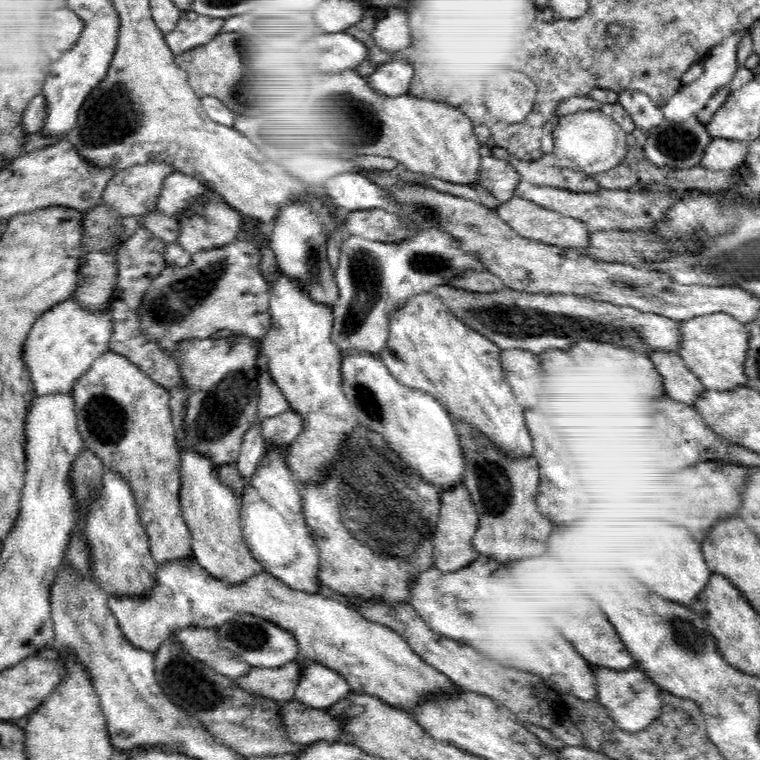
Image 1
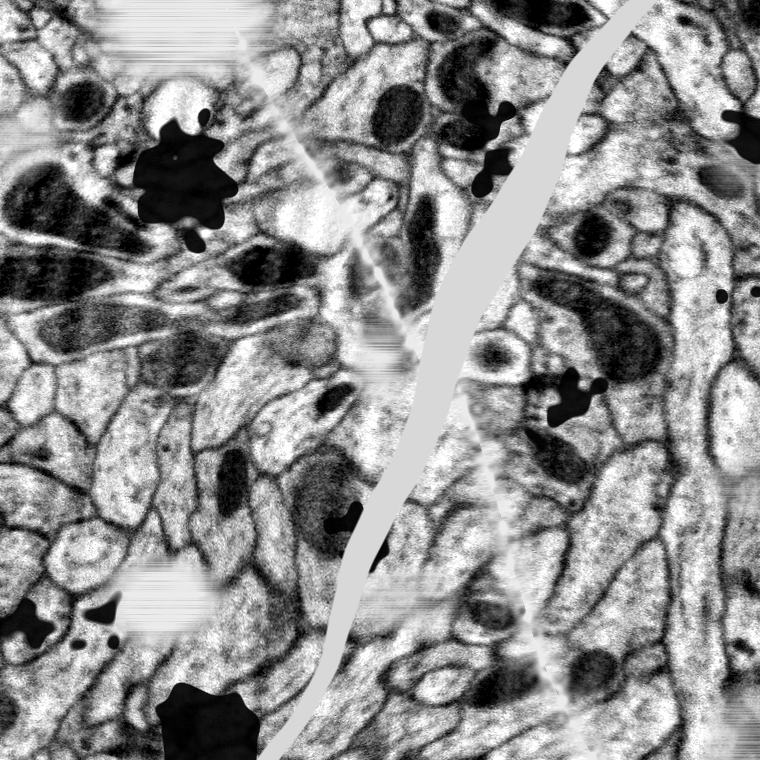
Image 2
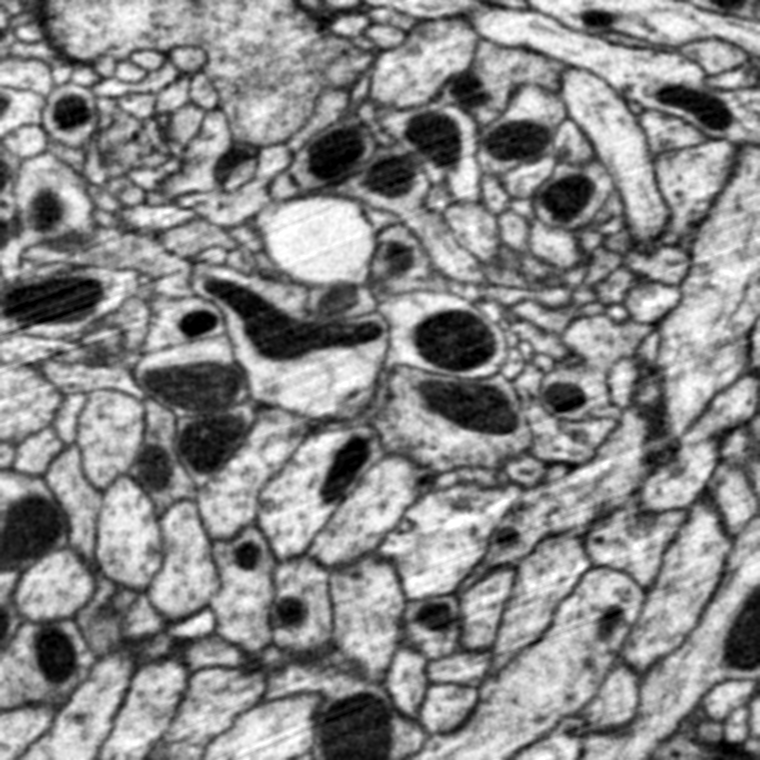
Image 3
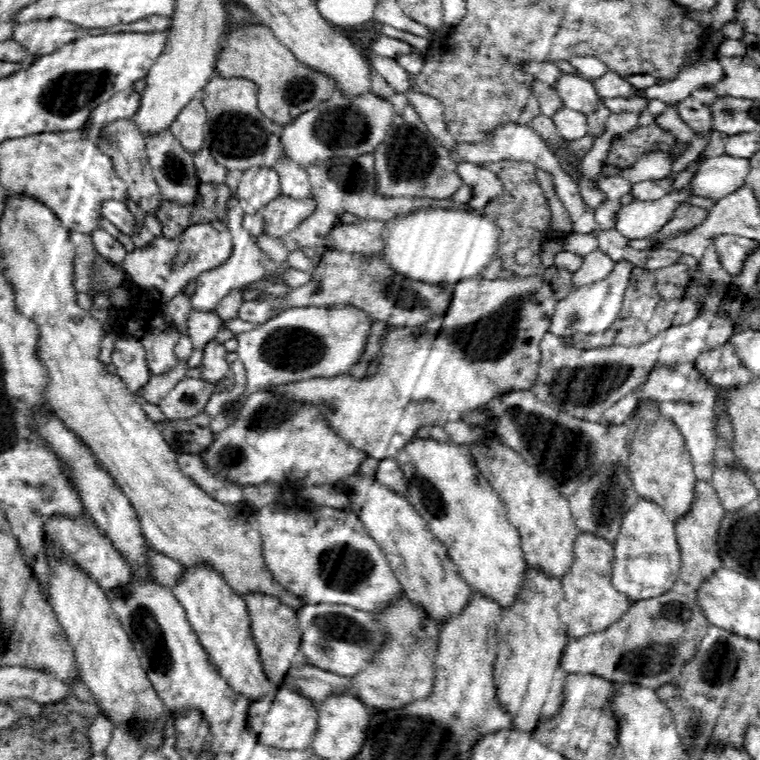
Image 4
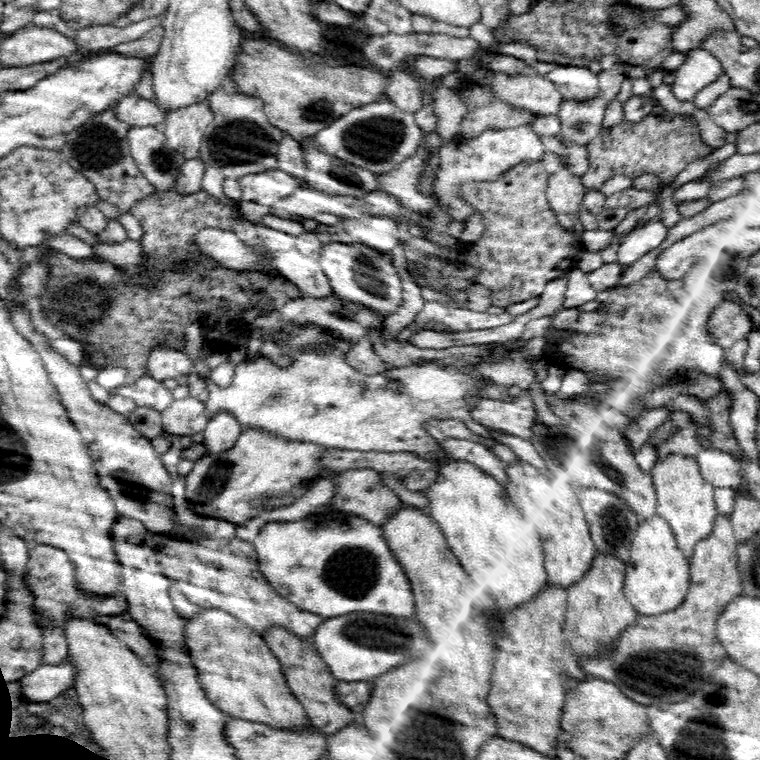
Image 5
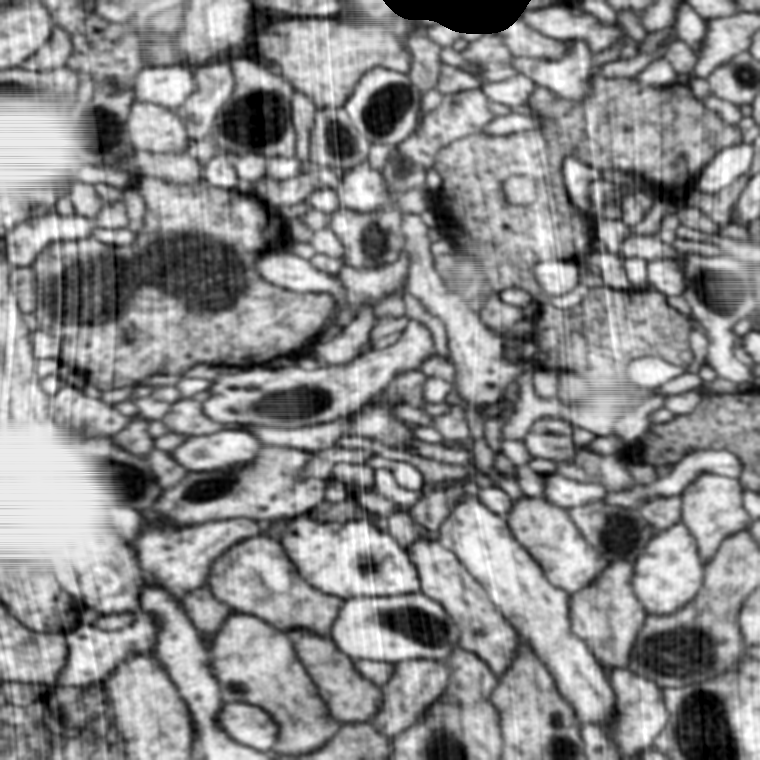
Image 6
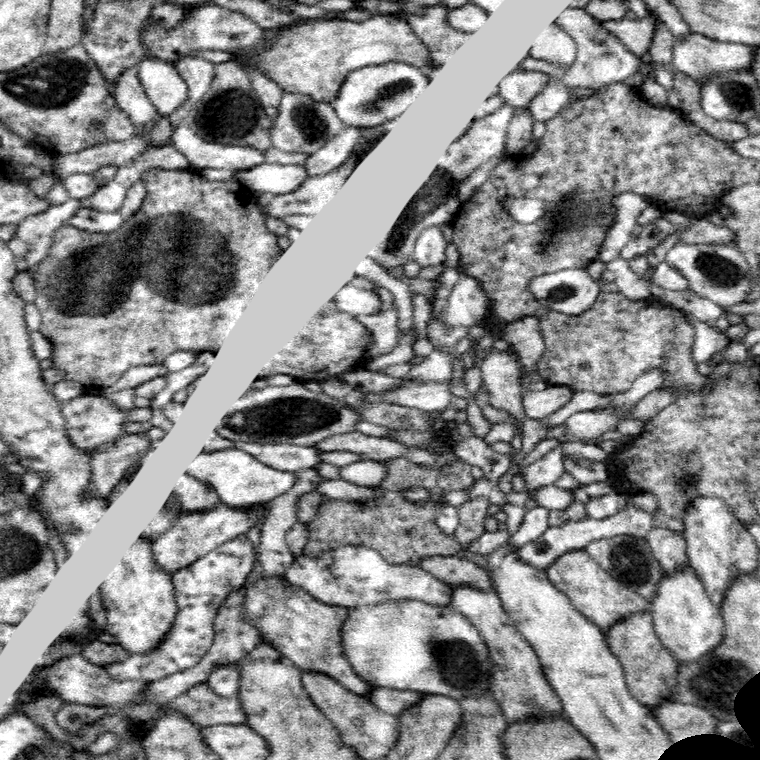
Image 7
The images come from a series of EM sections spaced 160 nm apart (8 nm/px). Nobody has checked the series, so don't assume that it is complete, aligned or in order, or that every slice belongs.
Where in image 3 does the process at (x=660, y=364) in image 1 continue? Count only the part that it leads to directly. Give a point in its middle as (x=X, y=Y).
(x=31, y=457)

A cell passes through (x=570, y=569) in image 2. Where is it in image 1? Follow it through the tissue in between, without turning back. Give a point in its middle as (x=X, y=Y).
(x=122, y=416)

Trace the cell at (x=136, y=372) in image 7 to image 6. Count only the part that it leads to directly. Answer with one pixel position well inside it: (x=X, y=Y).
(x=290, y=399)

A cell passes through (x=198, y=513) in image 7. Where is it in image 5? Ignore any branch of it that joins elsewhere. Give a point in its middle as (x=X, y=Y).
(x=259, y=472)

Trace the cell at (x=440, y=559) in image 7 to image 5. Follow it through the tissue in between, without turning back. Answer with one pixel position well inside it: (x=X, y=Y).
(x=360, y=493)

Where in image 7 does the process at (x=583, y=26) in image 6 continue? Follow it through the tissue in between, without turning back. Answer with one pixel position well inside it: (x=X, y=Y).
(x=638, y=39)

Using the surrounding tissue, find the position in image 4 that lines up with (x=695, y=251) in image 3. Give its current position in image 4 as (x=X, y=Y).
(x=73, y=249)

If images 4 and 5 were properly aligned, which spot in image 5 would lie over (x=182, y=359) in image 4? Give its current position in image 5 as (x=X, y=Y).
(x=174, y=367)

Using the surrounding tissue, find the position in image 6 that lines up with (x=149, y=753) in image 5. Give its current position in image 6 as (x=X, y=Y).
(x=161, y=740)

